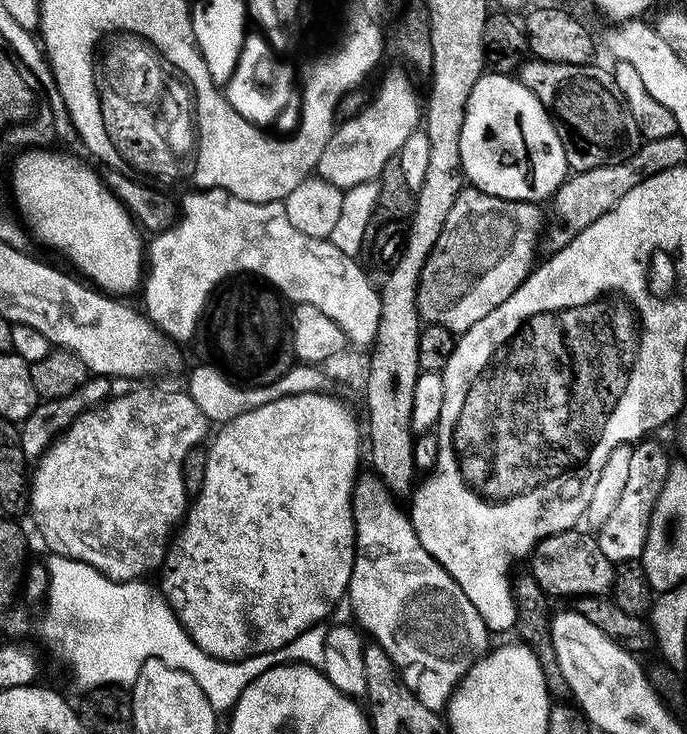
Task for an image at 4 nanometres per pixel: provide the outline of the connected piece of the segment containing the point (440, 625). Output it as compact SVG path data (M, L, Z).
M375 474L367 475L361 475L352 489L356 557L346 604L356 615L355 623L372 635L396 665L408 691L436 714L447 705L468 669L489 651L490 633L447 570L420 545L409 513L396 506Z

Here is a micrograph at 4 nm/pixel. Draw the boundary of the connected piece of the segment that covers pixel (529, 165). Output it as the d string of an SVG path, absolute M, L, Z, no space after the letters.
M488 72L480 76L478 82L474 82L474 90L470 90L470 98L466 102L464 110L464 121L460 130L460 170L465 181L468 180L473 189L478 192L485 192L494 198L502 198L503 200L530 200L533 202L544 202L555 196L560 189L560 185L568 179L570 169L566 162L566 154L562 150L562 142L556 133L556 126L552 122L546 109L542 106L542 102L538 102L538 98L530 90L526 90L526 86L520 84L519 79L513 78L511 75L502 72Z

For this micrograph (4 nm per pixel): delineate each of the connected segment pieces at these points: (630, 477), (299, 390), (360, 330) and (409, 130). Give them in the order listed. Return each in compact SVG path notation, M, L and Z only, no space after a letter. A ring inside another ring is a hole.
M645 438L631 445L630 470L627 471L626 486L623 487L622 494L619 495L618 502L615 503L614 510L605 524L598 529L598 543L602 554L606 554L606 558L616 566L641 559L651 512L654 510L659 491L666 482L670 455L668 456L667 450L658 441L652 439L656 438Z
M200 362L198 366L188 376L186 391L190 398L194 398L194 403L198 405L198 410L206 414L209 422L227 422L238 418L238 414L246 414L246 410L258 410L258 406L266 406L266 402L274 402L278 398L286 398L294 394L306 394L307 392L324 392L326 377L319 367L305 364L303 362L293 363L291 368L286 370L277 380L269 380L266 384L247 386L239 388L239 383L233 382L229 377L221 374L214 366Z
M192 190L178 204L178 219L171 227L155 233L147 241L142 308L149 321L163 326L165 334L174 342L191 336L193 339L193 329L191 332L172 324L199 325L201 309L219 285L235 277L232 276L235 272L253 272L281 297L289 296L296 304L309 304L320 310L342 329L351 343L353 340L353 345L368 346L376 339L380 298L377 285L368 281L367 274L356 263L336 249L329 239L308 239L299 233L287 221L281 201L259 204L226 199L220 190ZM208 228L212 228L217 248L207 240Z
M396 68L385 74L372 104L366 105L345 124L335 125L332 137L318 158L315 175L341 190L356 187L360 183L379 181L386 162L399 157L406 138L417 132L421 124L421 97L420 100L416 97L411 78L402 69Z

